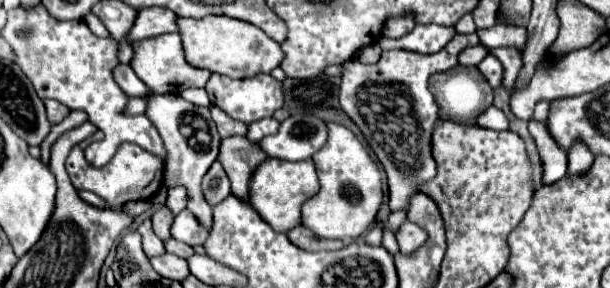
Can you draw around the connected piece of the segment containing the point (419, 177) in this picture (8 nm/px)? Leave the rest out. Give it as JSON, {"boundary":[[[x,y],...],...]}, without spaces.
{"boundary":[[[455,34],[455,38],[435,54],[417,54],[409,50],[385,50],[377,64],[365,66],[359,60],[343,62],[339,102],[343,112],[359,126],[367,144],[383,164],[389,180],[391,210],[407,208],[409,196],[417,192],[417,184],[431,180],[437,172],[431,160],[431,128],[437,116],[437,104],[427,88],[427,80],[435,72],[457,66],[457,56],[467,46],[479,44],[477,34]]]}

